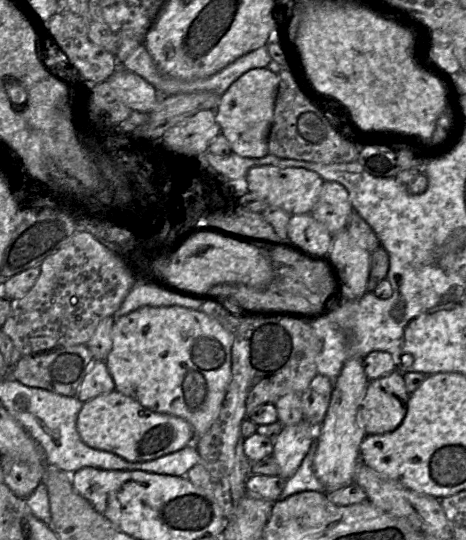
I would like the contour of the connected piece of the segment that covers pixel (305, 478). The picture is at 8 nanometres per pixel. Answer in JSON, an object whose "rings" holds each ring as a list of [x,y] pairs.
{"rings":[[[314,438],[301,465],[296,470],[294,475],[287,480],[286,486],[283,489],[278,501],[303,491],[316,491],[320,493],[326,492],[324,485],[318,480],[313,470],[315,453],[316,440]]]}

